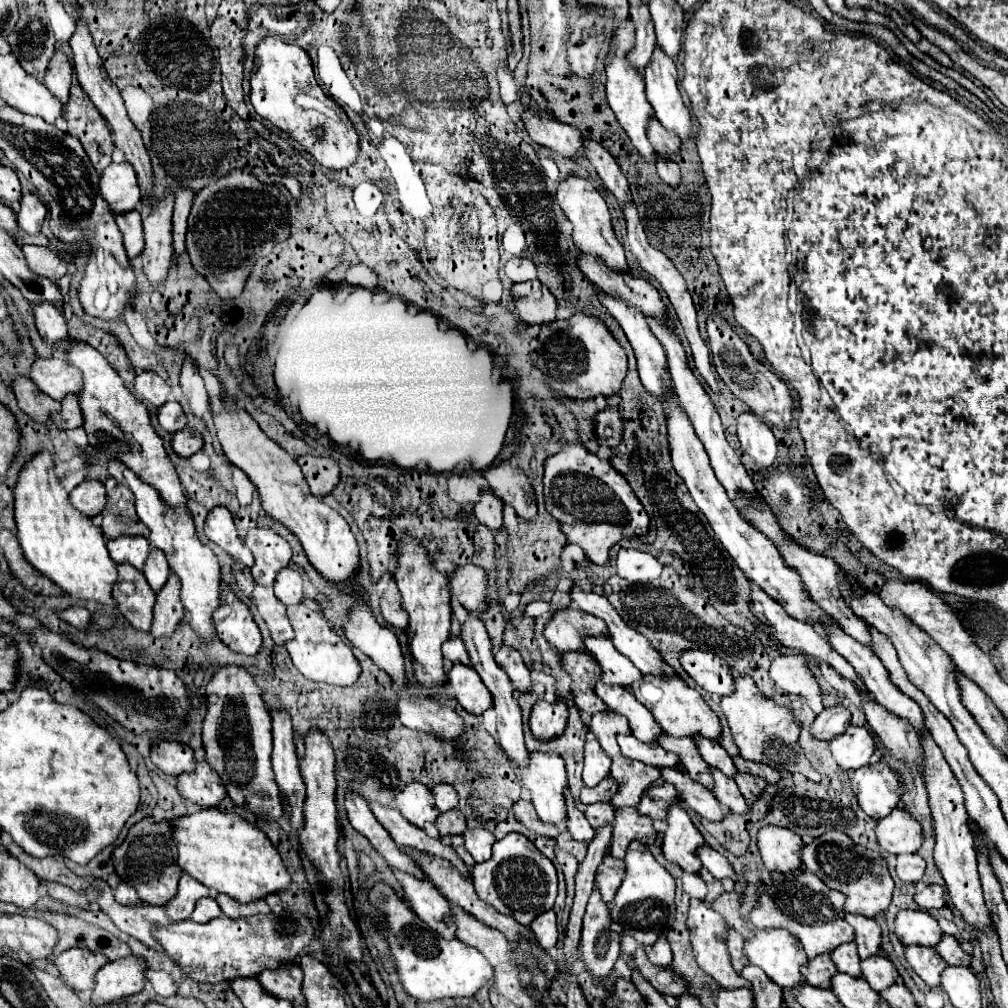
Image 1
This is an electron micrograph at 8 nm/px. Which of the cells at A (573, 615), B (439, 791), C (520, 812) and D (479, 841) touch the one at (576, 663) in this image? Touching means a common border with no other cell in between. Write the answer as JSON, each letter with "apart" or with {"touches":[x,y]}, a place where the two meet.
{"A":{"touches":[574,650]},"B":"apart","C":"apart","D":"apart"}

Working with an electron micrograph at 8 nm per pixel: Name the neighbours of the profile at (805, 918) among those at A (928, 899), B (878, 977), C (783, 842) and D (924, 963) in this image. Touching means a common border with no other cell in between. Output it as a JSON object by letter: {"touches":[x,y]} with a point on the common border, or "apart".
{"A":"apart","B":{"touches":[860,968]},"C":{"touches":[787,871]},"D":"apart"}

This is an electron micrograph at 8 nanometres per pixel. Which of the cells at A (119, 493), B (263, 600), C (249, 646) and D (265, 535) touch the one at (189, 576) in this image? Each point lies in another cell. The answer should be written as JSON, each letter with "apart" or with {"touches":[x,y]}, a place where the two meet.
{"A":{"touches":[135,509]},"B":"apart","C":{"touches":[215,613]},"D":"apart"}

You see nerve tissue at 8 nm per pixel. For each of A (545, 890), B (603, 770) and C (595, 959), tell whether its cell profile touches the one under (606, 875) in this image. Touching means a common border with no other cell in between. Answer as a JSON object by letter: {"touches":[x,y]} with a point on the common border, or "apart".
{"A":"apart","B":"apart","C":{"touches":[601,897]}}

